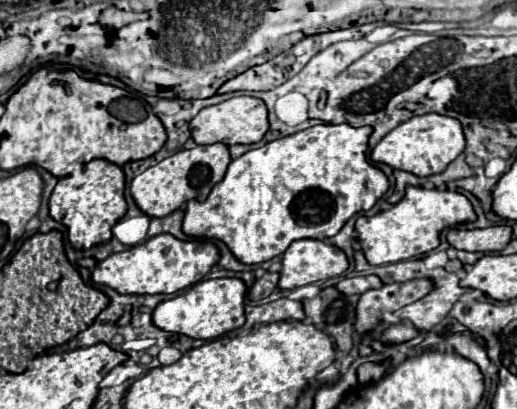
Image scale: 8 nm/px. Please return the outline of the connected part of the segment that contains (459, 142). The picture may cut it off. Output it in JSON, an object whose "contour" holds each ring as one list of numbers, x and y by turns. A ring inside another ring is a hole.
{"contour":[[424,114,424,116,414,116,402,122,398,128,386,134,376,144,370,158,372,162,382,162,396,170,404,170,416,176,432,176,432,174,444,172,446,166,452,160,456,160,458,154,462,154,464,146,466,146,466,140,458,120,440,116,440,114]]}

